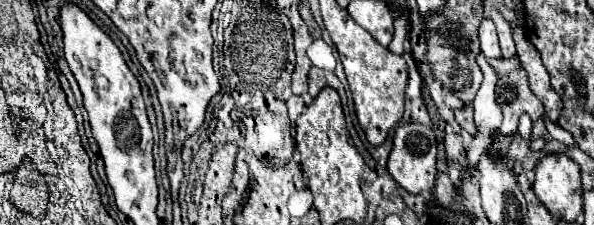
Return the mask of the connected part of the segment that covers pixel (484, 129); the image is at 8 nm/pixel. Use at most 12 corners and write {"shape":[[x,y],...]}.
{"shape":[[476,55],[482,85],[474,99],[476,133],[466,149],[468,177],[484,155],[498,127],[502,109],[496,103],[498,75],[488,59]]}

